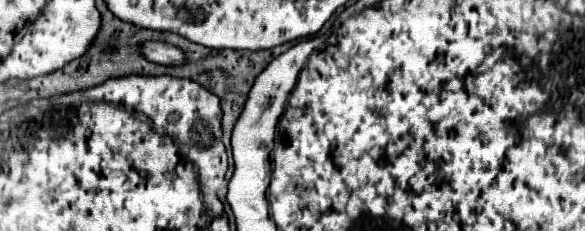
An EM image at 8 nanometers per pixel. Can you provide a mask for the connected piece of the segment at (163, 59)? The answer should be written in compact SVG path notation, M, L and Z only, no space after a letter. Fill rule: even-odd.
M149 41L143 45L143 55L153 61L153 63L161 63L161 65L183 65L185 61L185 53L169 43L155 43Z

